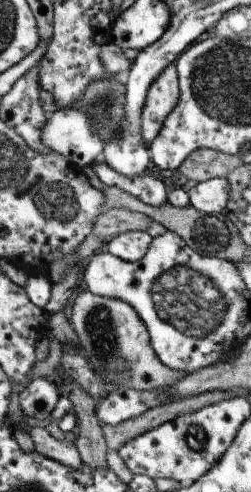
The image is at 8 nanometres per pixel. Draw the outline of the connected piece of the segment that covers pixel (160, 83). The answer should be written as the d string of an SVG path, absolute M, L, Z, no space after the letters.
M175 62L168 64L148 88L140 122L142 138L150 144L161 130L165 117L173 110L180 95Z

